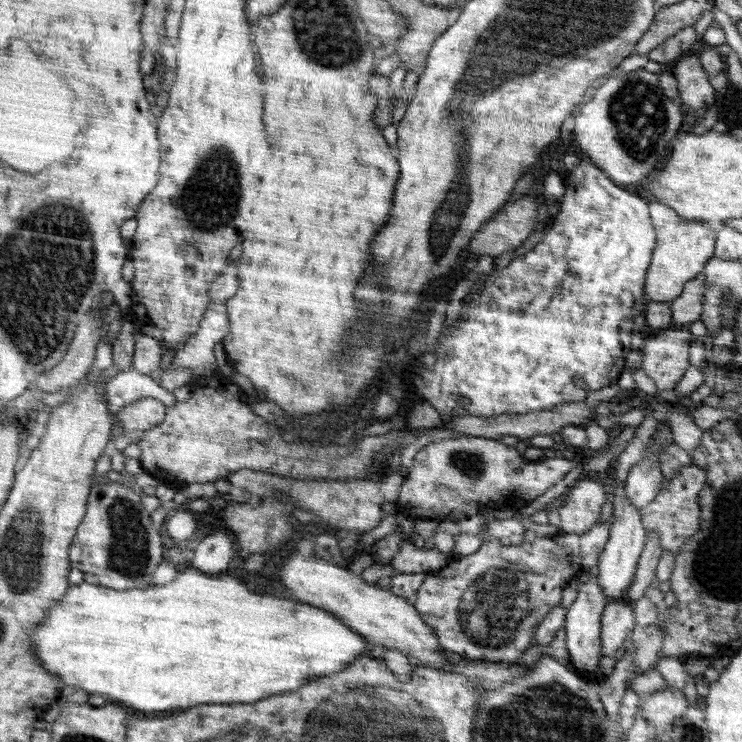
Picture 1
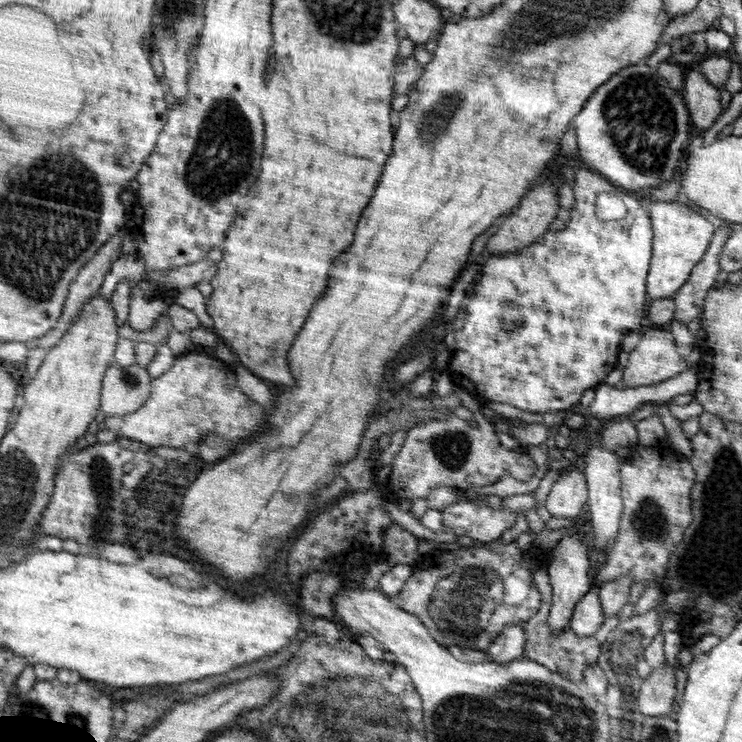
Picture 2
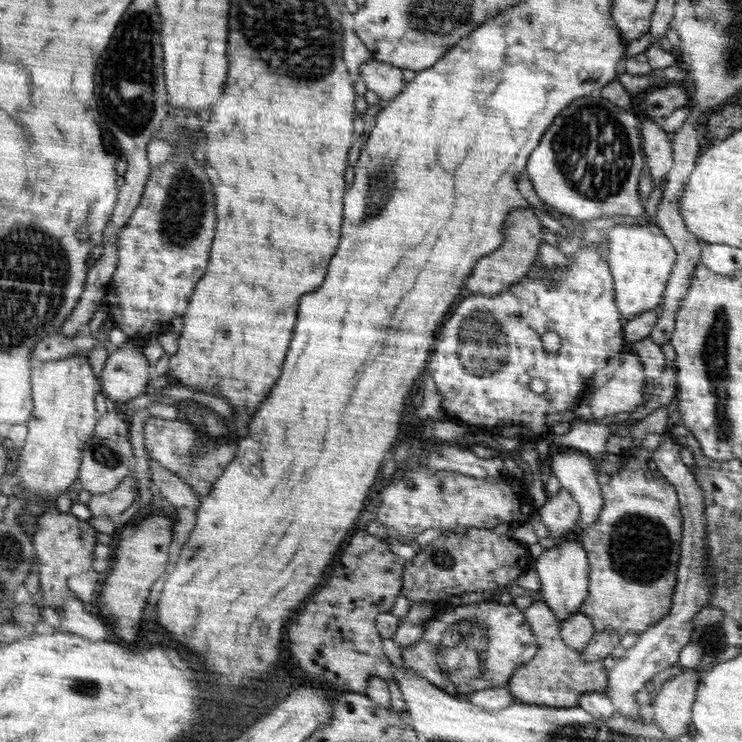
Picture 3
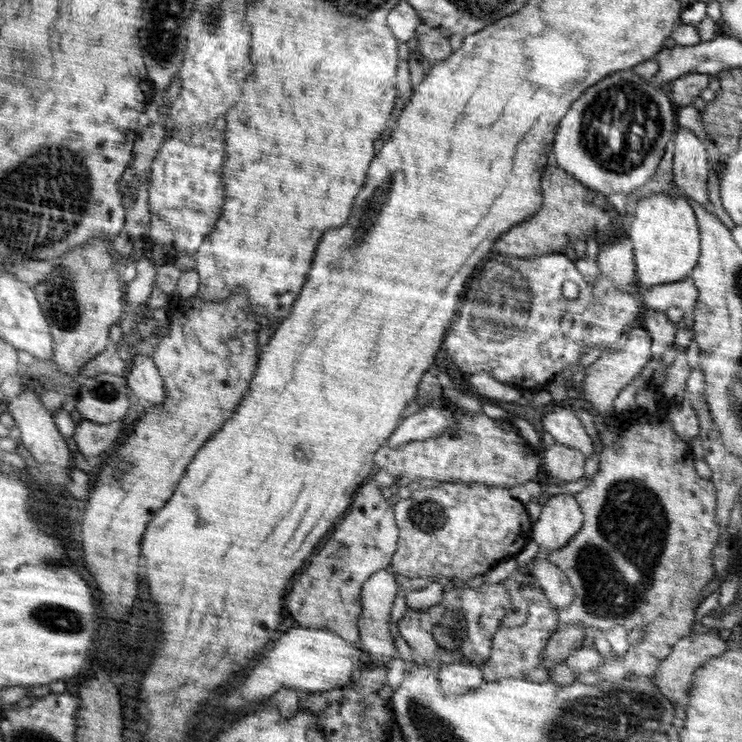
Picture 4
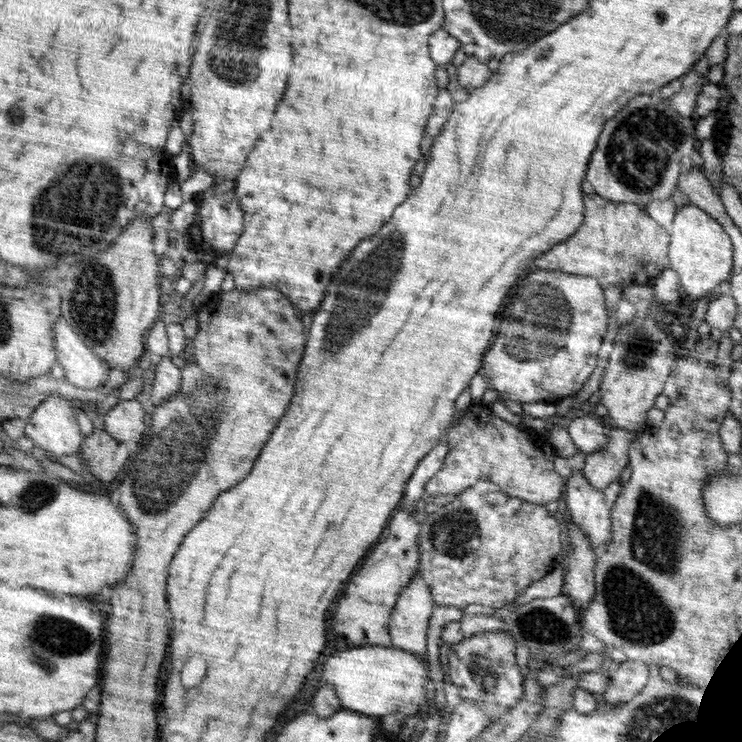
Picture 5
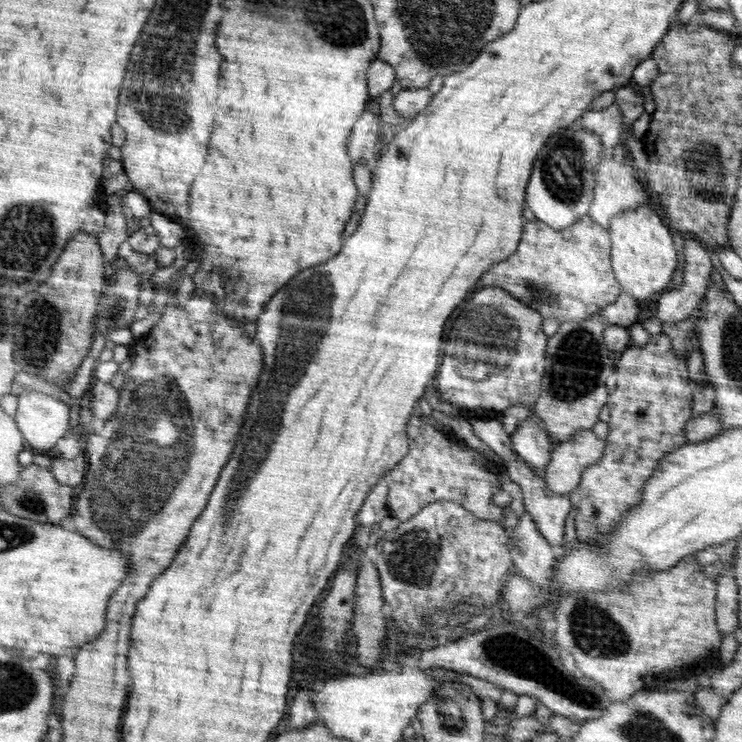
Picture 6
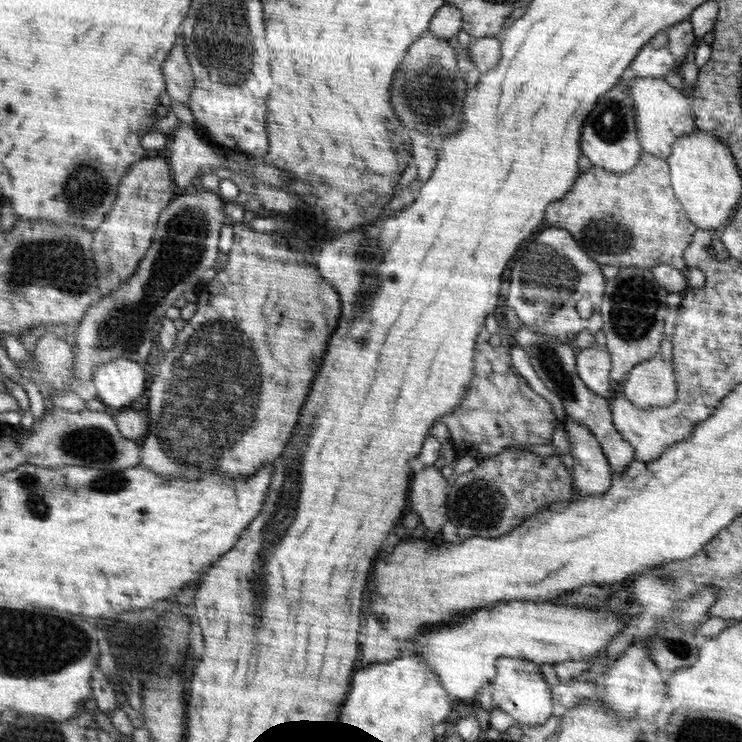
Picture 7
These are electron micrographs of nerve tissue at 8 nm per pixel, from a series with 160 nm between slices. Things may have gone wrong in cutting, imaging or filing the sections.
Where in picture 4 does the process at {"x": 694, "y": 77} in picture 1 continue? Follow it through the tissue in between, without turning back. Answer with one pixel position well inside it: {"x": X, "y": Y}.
{"x": 690, "y": 160}

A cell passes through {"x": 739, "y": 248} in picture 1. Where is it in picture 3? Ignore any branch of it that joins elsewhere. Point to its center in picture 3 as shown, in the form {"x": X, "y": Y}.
{"x": 723, "y": 260}

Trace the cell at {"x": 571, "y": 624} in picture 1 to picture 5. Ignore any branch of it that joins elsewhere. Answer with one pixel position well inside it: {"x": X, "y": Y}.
{"x": 590, "y": 508}

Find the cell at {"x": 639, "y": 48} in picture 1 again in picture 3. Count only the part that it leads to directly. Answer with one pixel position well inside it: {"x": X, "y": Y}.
{"x": 663, "y": 17}

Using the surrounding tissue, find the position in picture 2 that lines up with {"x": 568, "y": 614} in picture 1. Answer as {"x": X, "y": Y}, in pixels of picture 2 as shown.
{"x": 545, "y": 609}

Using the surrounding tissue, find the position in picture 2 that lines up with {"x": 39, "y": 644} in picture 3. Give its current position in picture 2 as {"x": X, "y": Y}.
{"x": 41, "y": 563}

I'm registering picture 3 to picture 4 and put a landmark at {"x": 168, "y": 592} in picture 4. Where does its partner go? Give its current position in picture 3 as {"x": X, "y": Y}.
{"x": 176, "y": 655}

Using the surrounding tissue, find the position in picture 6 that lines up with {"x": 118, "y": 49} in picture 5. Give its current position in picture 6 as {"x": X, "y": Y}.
{"x": 51, "y": 92}

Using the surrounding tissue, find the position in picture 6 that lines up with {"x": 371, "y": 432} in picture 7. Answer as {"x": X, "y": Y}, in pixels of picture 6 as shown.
{"x": 303, "y": 487}

